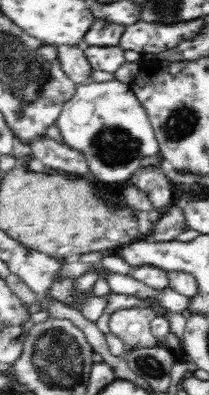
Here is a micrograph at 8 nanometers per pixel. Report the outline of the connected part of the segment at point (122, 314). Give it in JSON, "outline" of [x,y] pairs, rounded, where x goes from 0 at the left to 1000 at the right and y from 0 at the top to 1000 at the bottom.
{"outline":[[[722,780],[569,782],[531,797],[522,833],[593,868],[598,889],[732,878],[751,863],[722,846],[718,823],[742,803],[746,792]]]}

